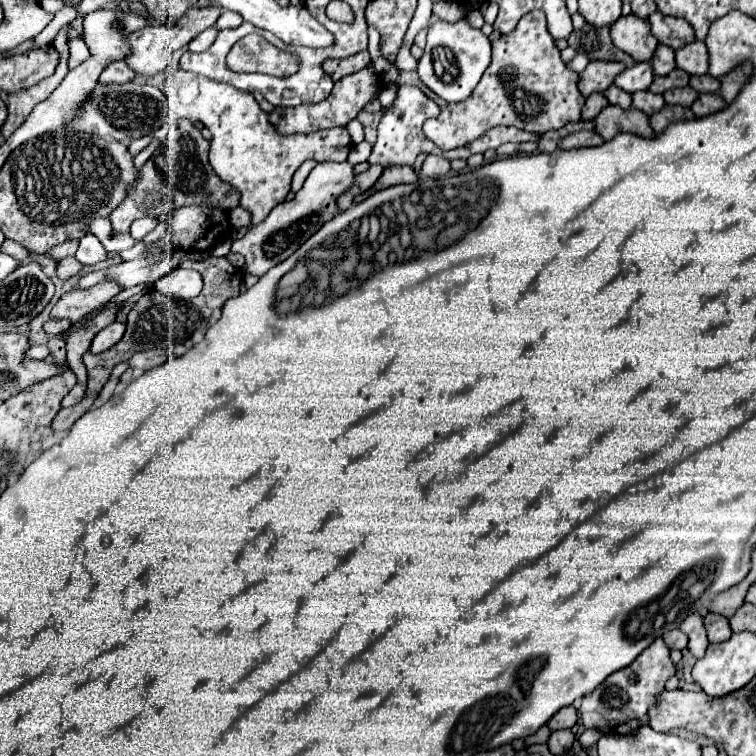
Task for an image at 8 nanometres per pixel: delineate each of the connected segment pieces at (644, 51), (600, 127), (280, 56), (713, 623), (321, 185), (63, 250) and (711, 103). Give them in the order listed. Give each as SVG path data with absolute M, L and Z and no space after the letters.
M633 14L621 16L611 26L611 38L613 38L613 44L625 54L629 54L635 62L651 60L651 56L655 54L655 46L659 46L659 42L651 34L649 22Z
M607 106L593 122L595 132L601 134L605 140L615 138L619 132L631 132L643 138L655 138L653 128L649 126L649 116L645 112L639 112L637 108L623 110L619 106Z
M249 34L239 40L229 56L227 66L233 72L261 72L271 76L291 76L297 70L295 56L277 50L259 34Z
M709 612L705 616L705 628L707 628L707 634L709 634L709 642L725 642L733 634L729 620L725 616L713 614L713 612Z
M321 162L317 164L303 188L295 194L293 200L279 204L271 214L257 226L251 226L243 238L232 242L231 250L245 256L245 268L253 276L263 276L269 268L277 266L285 258L289 258L307 238L311 238L327 220L339 214L337 198L351 188L355 180L353 166L349 162Z
M71 240L71 242L67 242L67 244L59 244L59 246L55 246L53 248L53 252L51 252L51 258L63 258L63 256L69 256L69 254L75 254L75 250L77 250L77 242L75 240Z
M701 94L701 96L695 100L695 104L691 106L691 110L693 110L693 114L695 114L697 118L715 114L715 112L719 112L719 110L723 110L723 108L727 108L727 102L725 102L719 94Z

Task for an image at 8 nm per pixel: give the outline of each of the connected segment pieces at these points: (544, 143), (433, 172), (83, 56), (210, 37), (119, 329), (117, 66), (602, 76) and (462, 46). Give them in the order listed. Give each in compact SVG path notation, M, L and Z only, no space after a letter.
M581 122L581 124L569 124L569 126L565 126L565 128L561 128L561 130L557 130L557 132L545 132L543 134L543 138L539 140L539 150L541 152L555 152L557 148L559 148L559 140L563 140L563 136L567 136L567 134L571 134L571 132L575 132L575 128L579 130L579 128L589 128L591 126L591 122Z
M427 156L421 168L421 172L429 178L443 178L449 174L449 170L451 170L451 162L443 156Z
M73 40L71 42L71 58L69 58L69 66L75 68L77 64L83 64L85 60L91 58L91 52L87 48L87 44L83 40Z
M205 30L205 32L201 32L199 36L195 36L195 40L191 40L189 42L189 50L193 50L193 52L203 52L203 50L207 50L217 37L217 30Z
M113 322L111 326L107 326L105 330L101 330L95 338L93 338L93 344L91 344L91 352L93 354L101 354L103 350L109 350L111 346L115 346L125 334L125 324L121 322Z
M115 60L115 62L111 62L111 64L99 74L99 84L111 84L111 82L125 84L125 82L131 80L131 78L133 78L131 68L129 68L123 60Z
M591 60L587 68L579 74L579 92L587 98L593 92L605 92L613 80L625 70L621 62L603 62Z
M465 18L455 24L439 20L429 26L427 46L423 50L421 60L417 62L417 72L419 78L439 98L447 102L463 102L471 96L489 64L491 64L491 42L481 30L471 28Z

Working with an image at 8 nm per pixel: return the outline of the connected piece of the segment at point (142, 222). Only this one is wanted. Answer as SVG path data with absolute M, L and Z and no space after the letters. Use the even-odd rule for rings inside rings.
M140 218L135 220L131 227L130 227L130 234L135 237L144 237L146 236L151 230L155 230L155 226L157 226L157 218ZM149 230L149 232L146 232Z

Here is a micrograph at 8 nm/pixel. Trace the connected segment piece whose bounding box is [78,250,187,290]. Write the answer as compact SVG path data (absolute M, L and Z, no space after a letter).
M171 252L163 258L139 258L131 262L121 262L109 268L103 268L99 272L89 272L78 282L78 288L91 288L93 284L99 284L99 280L111 278L115 280L123 290L137 286L137 284L153 284L167 272L171 272L179 262L187 258L187 252Z

